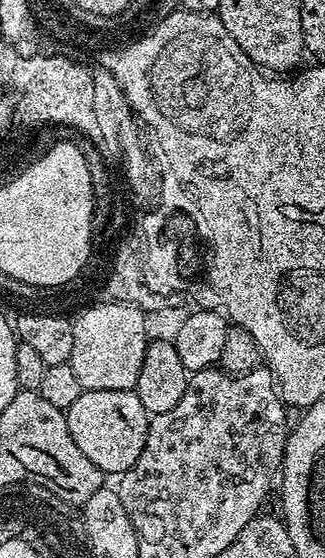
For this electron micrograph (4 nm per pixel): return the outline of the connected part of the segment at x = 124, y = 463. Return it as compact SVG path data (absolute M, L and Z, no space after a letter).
M82 390L65 414L69 433L73 433L73 441L77 441L77 449L81 449L81 453L85 453L85 457L89 457L89 461L93 461L104 476L118 477L137 465L137 457L141 457L141 449L145 449L149 416L134 391Z

